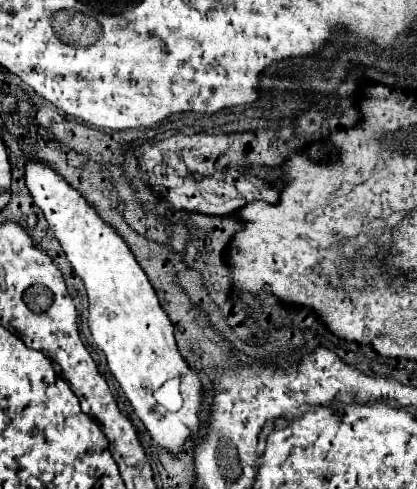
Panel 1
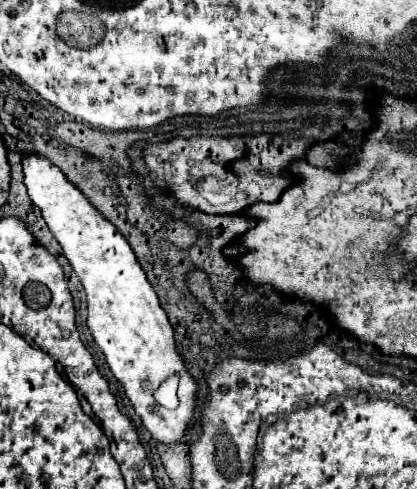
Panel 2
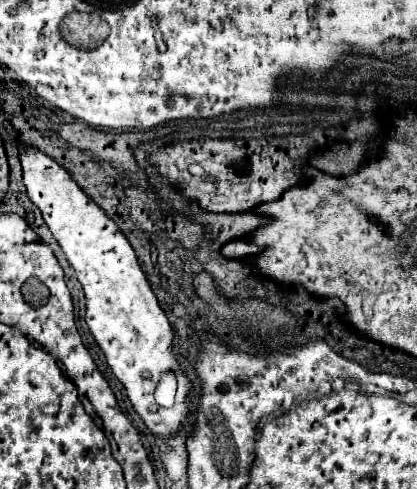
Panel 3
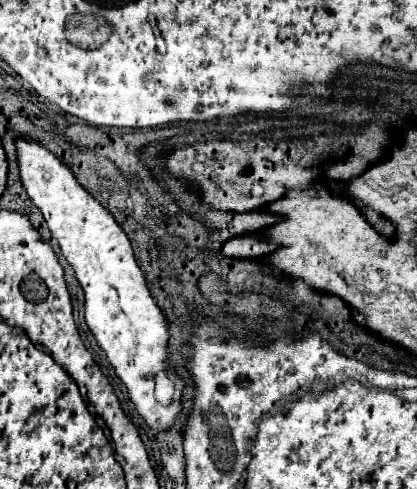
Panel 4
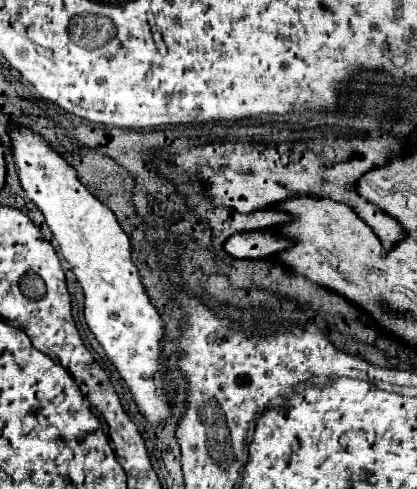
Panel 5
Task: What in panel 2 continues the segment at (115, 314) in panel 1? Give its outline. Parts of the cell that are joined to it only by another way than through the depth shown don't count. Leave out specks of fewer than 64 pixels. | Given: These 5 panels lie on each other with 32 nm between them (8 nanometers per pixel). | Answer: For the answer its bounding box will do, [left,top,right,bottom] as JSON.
[22,154,196,444]

